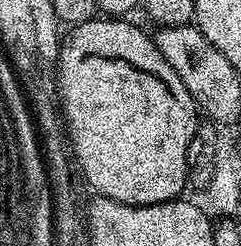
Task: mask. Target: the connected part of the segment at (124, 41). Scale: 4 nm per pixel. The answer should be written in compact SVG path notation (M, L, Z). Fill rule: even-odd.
M94 18L76 25L73 32L64 37L61 45L61 54L57 58L56 79L57 91L61 114L65 121L65 127L69 130L69 139L73 145L73 154L79 165L80 175L84 183L94 189L94 193L106 196L112 200L118 200L120 204L162 204L168 200L176 200L187 188L189 167L187 166L187 146L191 146L191 138L199 123L199 107L193 100L187 87L180 81L179 74L175 72L163 58L163 54L156 48L154 37L143 29L128 24L125 18Z

